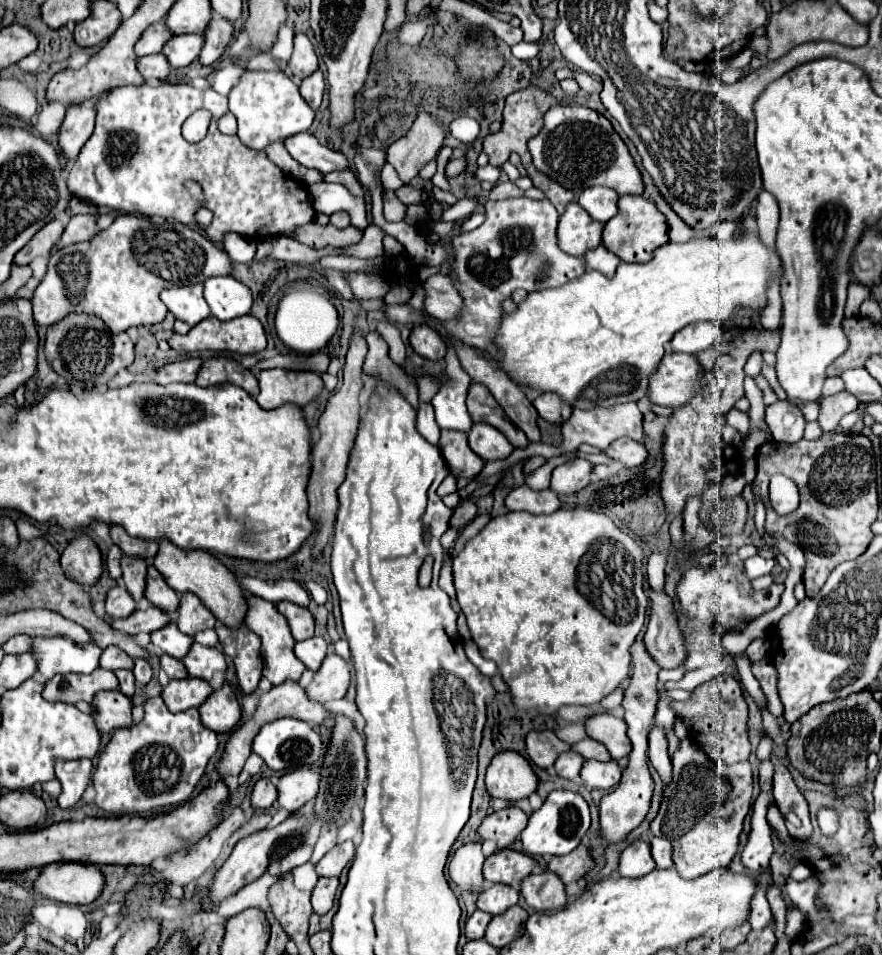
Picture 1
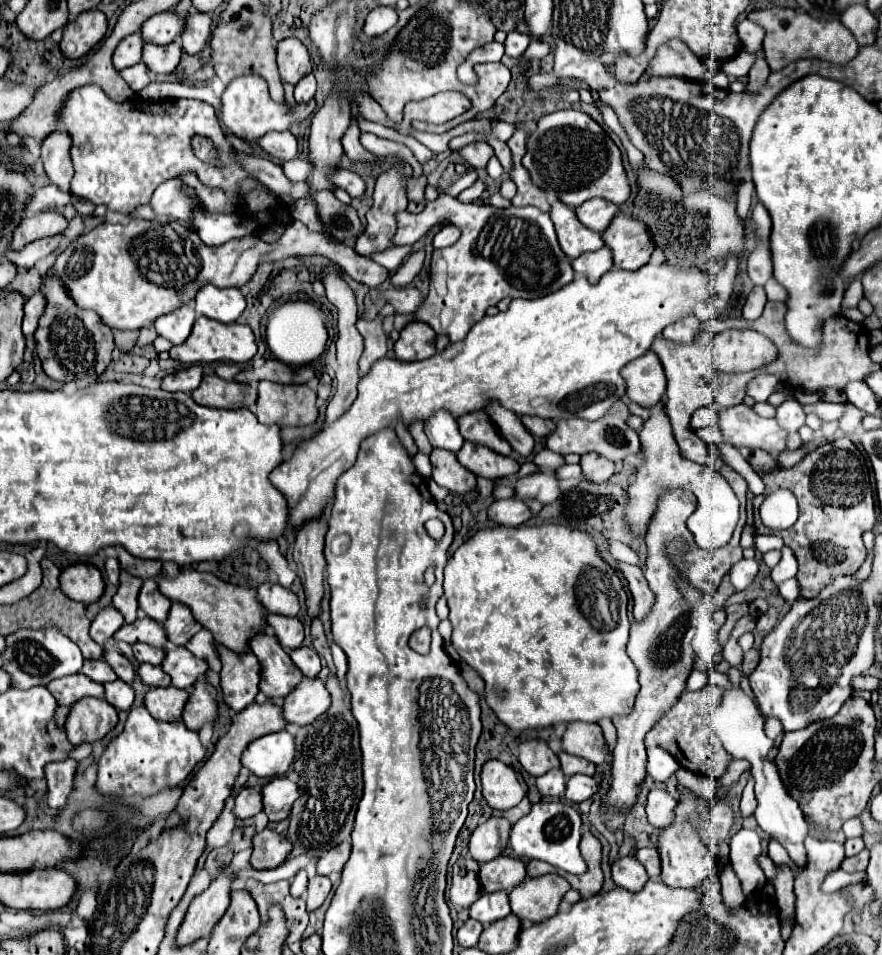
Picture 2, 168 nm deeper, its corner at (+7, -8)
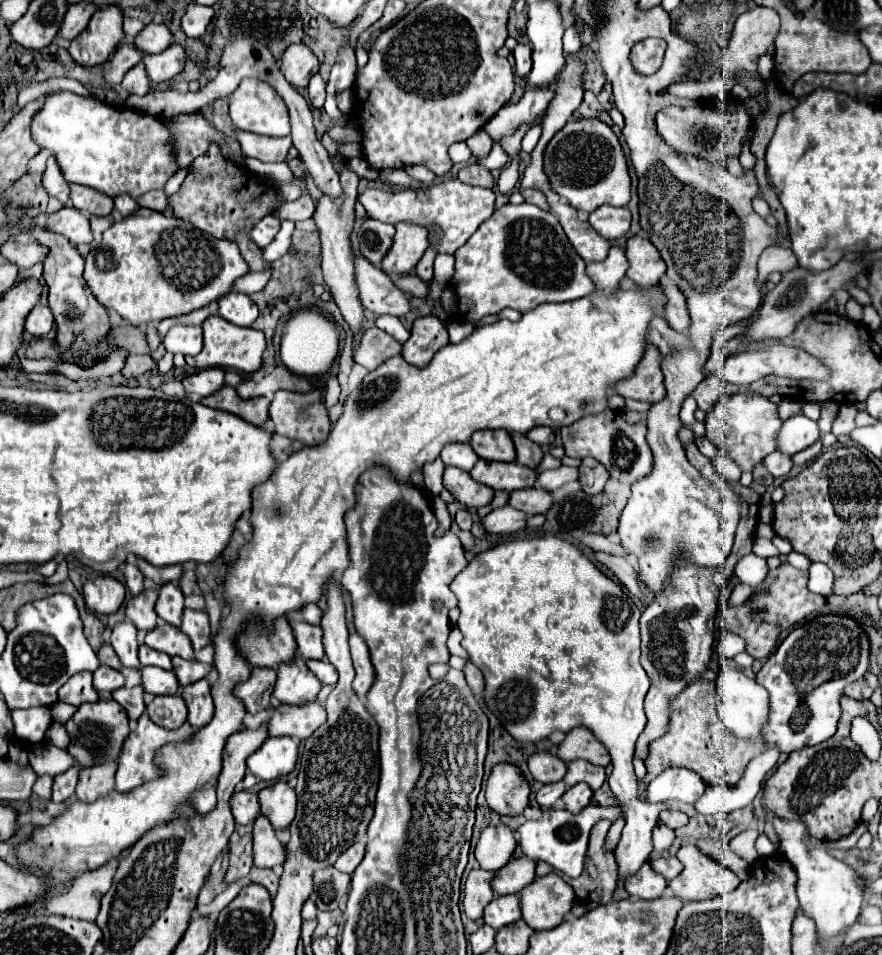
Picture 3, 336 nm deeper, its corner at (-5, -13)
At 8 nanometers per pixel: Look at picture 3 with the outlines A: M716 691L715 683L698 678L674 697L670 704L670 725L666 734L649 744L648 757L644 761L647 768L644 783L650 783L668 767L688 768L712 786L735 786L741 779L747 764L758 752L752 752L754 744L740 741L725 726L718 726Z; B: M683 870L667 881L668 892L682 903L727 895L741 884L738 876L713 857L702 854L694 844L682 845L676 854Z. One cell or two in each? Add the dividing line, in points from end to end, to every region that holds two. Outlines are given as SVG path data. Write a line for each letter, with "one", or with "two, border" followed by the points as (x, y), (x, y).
A: one
B: one

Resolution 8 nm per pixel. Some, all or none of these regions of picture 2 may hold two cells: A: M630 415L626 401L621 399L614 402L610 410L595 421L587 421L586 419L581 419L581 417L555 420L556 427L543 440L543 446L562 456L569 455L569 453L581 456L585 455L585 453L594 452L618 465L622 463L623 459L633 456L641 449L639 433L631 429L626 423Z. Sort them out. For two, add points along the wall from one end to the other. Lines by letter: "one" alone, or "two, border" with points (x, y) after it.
A: one

